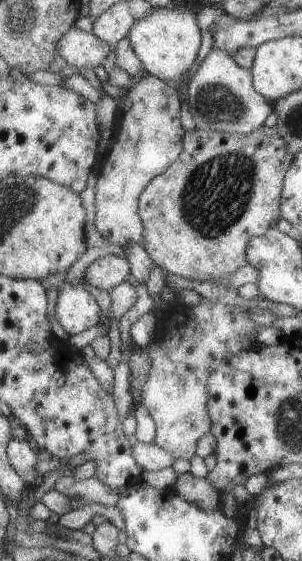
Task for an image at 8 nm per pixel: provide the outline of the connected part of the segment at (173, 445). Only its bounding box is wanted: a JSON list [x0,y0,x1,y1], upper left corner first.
[144,299,261,460]

